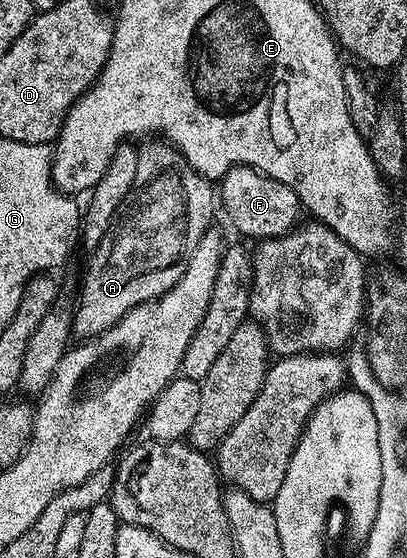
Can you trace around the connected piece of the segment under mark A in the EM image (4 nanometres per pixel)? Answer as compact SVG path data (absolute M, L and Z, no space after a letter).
M164 141L148 142L143 144L145 147L139 148L138 173L134 177L132 192L125 197L120 214L112 220L108 232L91 252L92 260L88 263L84 285L80 289L80 303L78 299L72 317L72 330L77 336L80 335L81 340L101 335L123 315L130 313L130 309L165 295L182 277L182 273L186 273L190 257L194 249L198 249L198 241L202 241L204 234L213 226L213 184L198 174L177 148Z

